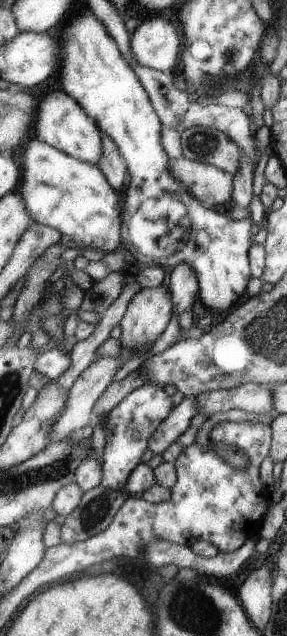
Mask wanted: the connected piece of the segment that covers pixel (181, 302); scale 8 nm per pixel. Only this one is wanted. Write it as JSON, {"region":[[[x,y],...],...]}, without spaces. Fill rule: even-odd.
{"region":[[[185,262],[177,264],[170,271],[167,284],[172,293],[174,309],[178,314],[191,309],[195,300],[199,299],[197,295],[200,293],[200,281],[191,264]]]}

